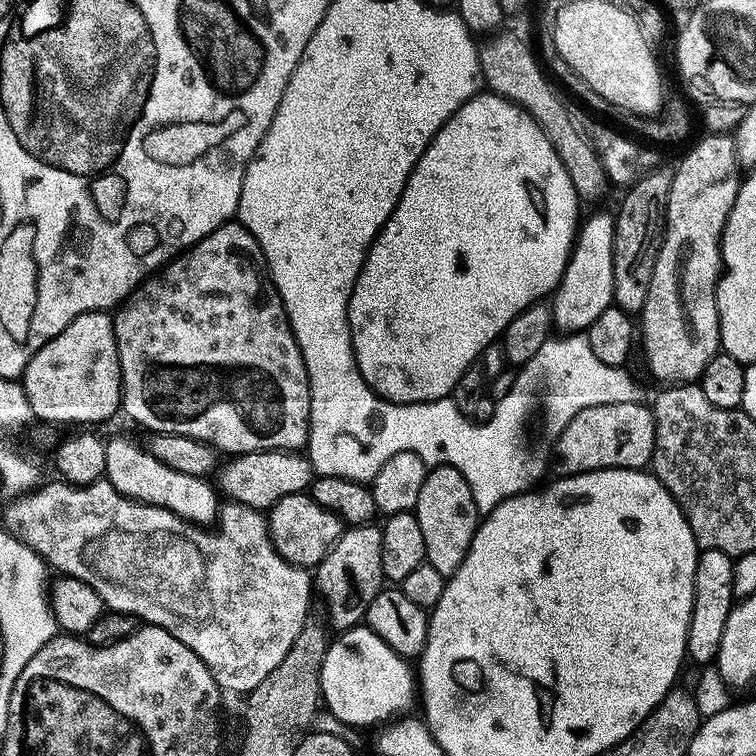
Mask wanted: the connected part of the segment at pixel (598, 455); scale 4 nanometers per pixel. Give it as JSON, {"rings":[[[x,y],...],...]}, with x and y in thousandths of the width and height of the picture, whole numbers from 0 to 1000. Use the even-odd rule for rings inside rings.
{"rings":[[[856,533],[803,534],[770,542],[742,577],[734,578],[735,619],[742,631],[833,619],[852,622],[862,612],[868,589],[868,548]]]}

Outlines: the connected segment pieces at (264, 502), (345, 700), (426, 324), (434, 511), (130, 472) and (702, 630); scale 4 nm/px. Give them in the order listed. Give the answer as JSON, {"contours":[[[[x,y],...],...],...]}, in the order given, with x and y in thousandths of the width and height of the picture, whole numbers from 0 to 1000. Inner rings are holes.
{"contours":[[[[333,598],[331,602],[311,604],[284,626],[283,640],[290,652],[306,665],[324,668],[339,676],[354,677],[373,659],[396,656],[411,647],[418,623],[411,607],[398,599]]],[[[485,828],[466,831],[462,836],[451,836],[438,848],[430,878],[425,886],[426,931],[466,966],[492,963],[496,958],[513,960],[525,950],[541,946],[545,935],[553,931],[553,894],[546,880],[529,868],[500,839],[495,839]]],[[[632,124],[622,135],[616,135],[616,140],[611,140],[611,146],[606,146],[590,161],[586,172],[577,179],[577,184],[563,198],[563,204],[558,204],[558,209],[553,214],[553,220],[542,230],[542,235],[537,241],[537,251],[532,257],[532,262],[526,267],[526,272],[521,278],[521,283],[513,291],[511,300],[504,302],[503,308],[497,311],[497,317],[492,321],[492,329],[487,332],[487,340],[481,348],[481,356],[476,360],[476,366],[471,370],[471,377],[466,385],[466,397],[460,402],[460,425],[463,426],[463,437],[466,438],[466,456],[471,464],[471,483],[476,485],[476,493],[488,512],[504,524],[505,528],[516,530],[517,534],[571,534],[575,529],[591,529],[602,520],[603,507],[611,500],[611,495],[616,495],[620,487],[631,480],[630,476],[651,454],[660,451],[665,446],[671,434],[687,417],[692,415],[701,406],[724,398],[726,393],[739,381],[743,368],[751,356],[751,348],[757,340],[757,329],[762,327],[762,315],[770,295],[770,284],[767,286],[767,274],[770,266],[767,259],[759,251],[759,241],[754,241],[754,230],[749,228],[749,220],[743,214],[743,209],[738,209],[738,198],[730,196],[730,189],[724,177],[714,171],[712,161],[702,151],[687,143],[683,138],[675,136],[665,127],[655,124]]],[[[591,616],[573,618],[563,632],[563,643],[558,643],[548,681],[563,717],[563,743],[574,749],[579,759],[597,765],[611,743],[616,743],[616,733],[638,692],[638,679],[632,675],[622,638],[616,638],[606,622]]],[[[164,577],[156,578],[155,582],[144,581],[142,589],[140,632],[167,659],[183,661],[187,667],[218,672],[235,680],[235,685],[261,696],[280,696],[287,692],[294,661],[287,647],[274,634],[253,631],[251,627],[226,620],[220,611],[210,610],[204,601],[196,598],[189,586],[179,587]]],[[[927,729],[923,754],[921,755],[921,790],[918,791],[918,812],[913,823],[910,840],[910,873],[921,878],[946,880],[955,860],[955,839],[960,839],[960,823],[966,823],[966,812],[975,798],[971,786],[970,737],[954,730]]]]}

